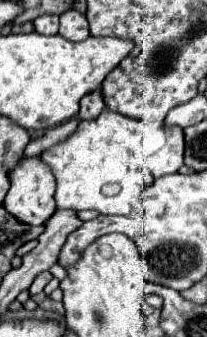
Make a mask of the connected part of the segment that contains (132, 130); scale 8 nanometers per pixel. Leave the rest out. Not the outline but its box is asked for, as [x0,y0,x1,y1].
[41,109,163,215]

